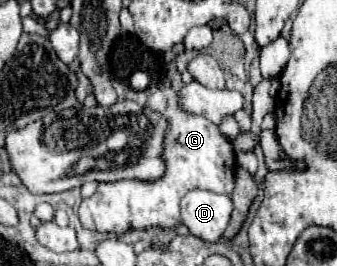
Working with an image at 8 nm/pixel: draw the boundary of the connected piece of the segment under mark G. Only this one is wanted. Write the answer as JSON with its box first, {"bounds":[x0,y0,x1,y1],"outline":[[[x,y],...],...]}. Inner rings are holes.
{"bounds":[78,89,236,235],"outline":[[[158,89],[146,105],[170,119],[170,131],[166,135],[166,175],[158,183],[134,183],[128,179],[122,183],[100,183],[96,193],[80,203],[78,217],[84,229],[116,235],[132,229],[174,229],[180,223],[180,197],[188,191],[206,189],[226,195],[232,193],[236,155],[232,143],[220,129],[206,117],[184,111],[174,89]]]}

